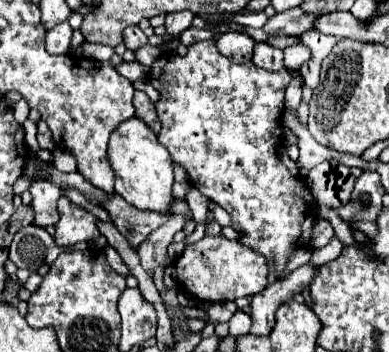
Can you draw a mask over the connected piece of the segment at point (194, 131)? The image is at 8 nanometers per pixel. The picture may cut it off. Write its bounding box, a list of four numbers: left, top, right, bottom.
[149,41,317,277]

